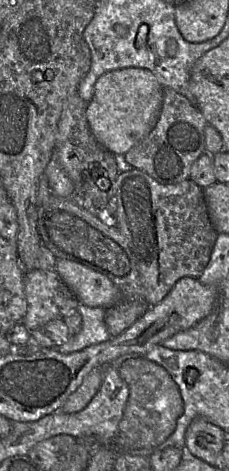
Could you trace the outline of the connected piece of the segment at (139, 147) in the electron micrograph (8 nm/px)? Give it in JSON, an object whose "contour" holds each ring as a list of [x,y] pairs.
{"contour":[[[163,88],[159,119],[152,131],[125,155],[126,162],[164,185],[178,184],[190,178],[192,164],[206,151],[207,121],[196,104],[172,88]]]}

